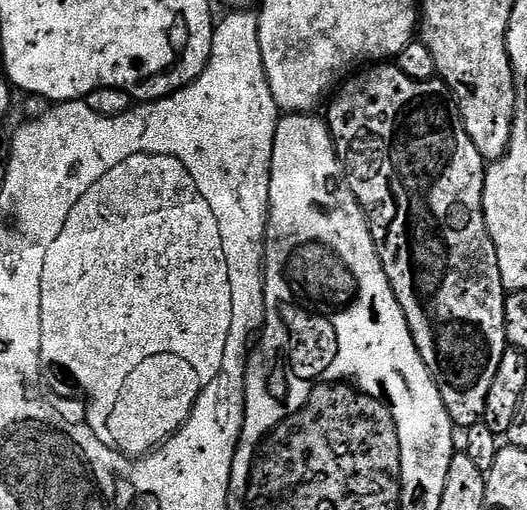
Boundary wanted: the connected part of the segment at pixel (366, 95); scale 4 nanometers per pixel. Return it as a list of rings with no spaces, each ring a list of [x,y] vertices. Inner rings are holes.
[[[378,64],[371,65],[369,68],[363,69],[362,72],[362,82],[360,79],[354,78],[355,76],[350,76],[337,87],[336,93],[329,99],[329,102],[331,101],[330,107],[328,107],[329,102],[325,107],[325,110],[327,110],[326,114],[324,113],[324,121],[326,127],[330,130],[330,138],[334,142],[334,150],[338,153],[340,170],[344,175],[346,188],[354,195],[354,198],[360,204],[360,208],[366,213],[370,235],[373,236],[374,246],[378,249],[378,258],[382,261],[382,267],[388,276],[390,286],[394,290],[394,295],[397,296],[400,308],[404,312],[412,340],[416,344],[420,356],[425,360],[426,366],[430,370],[430,375],[434,378],[434,383],[442,391],[442,399],[446,401],[446,409],[450,412],[451,422],[455,424],[463,422],[463,427],[469,428],[483,417],[486,393],[489,392],[490,382],[496,378],[495,371],[490,364],[490,360],[496,350],[495,342],[499,341],[501,343],[506,337],[506,329],[504,328],[504,291],[498,265],[496,264],[496,252],[492,249],[489,241],[483,240],[486,234],[486,221],[482,215],[484,159],[478,153],[478,149],[472,144],[472,140],[463,130],[463,127],[456,121],[456,114],[452,106],[452,111],[450,111],[450,106],[446,103],[448,91],[445,82],[441,80],[428,82],[416,80],[416,86],[420,88],[418,94],[408,96],[406,102],[402,102],[402,106],[394,112],[390,124],[380,124],[378,126]],[[446,162],[454,162],[454,167],[446,167]]]

